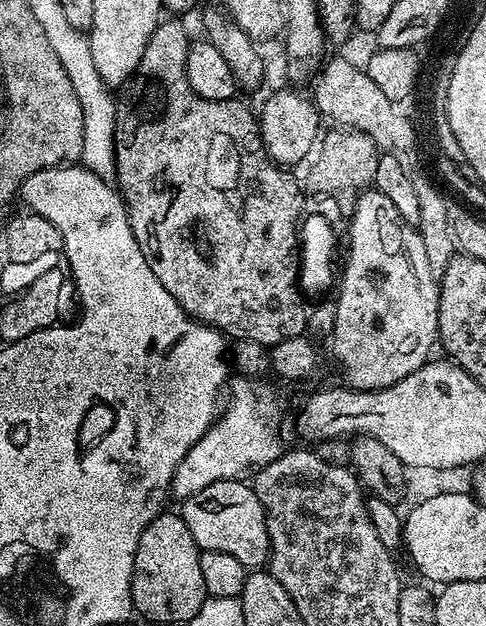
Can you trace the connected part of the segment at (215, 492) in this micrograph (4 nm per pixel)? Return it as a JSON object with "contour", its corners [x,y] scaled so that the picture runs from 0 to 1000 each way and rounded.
{"contour":[[[453,767],[418,776],[409,791],[387,792],[377,800],[368,821],[407,875],[473,887],[506,911],[535,909],[551,896],[553,855],[541,808],[504,767]]]}

